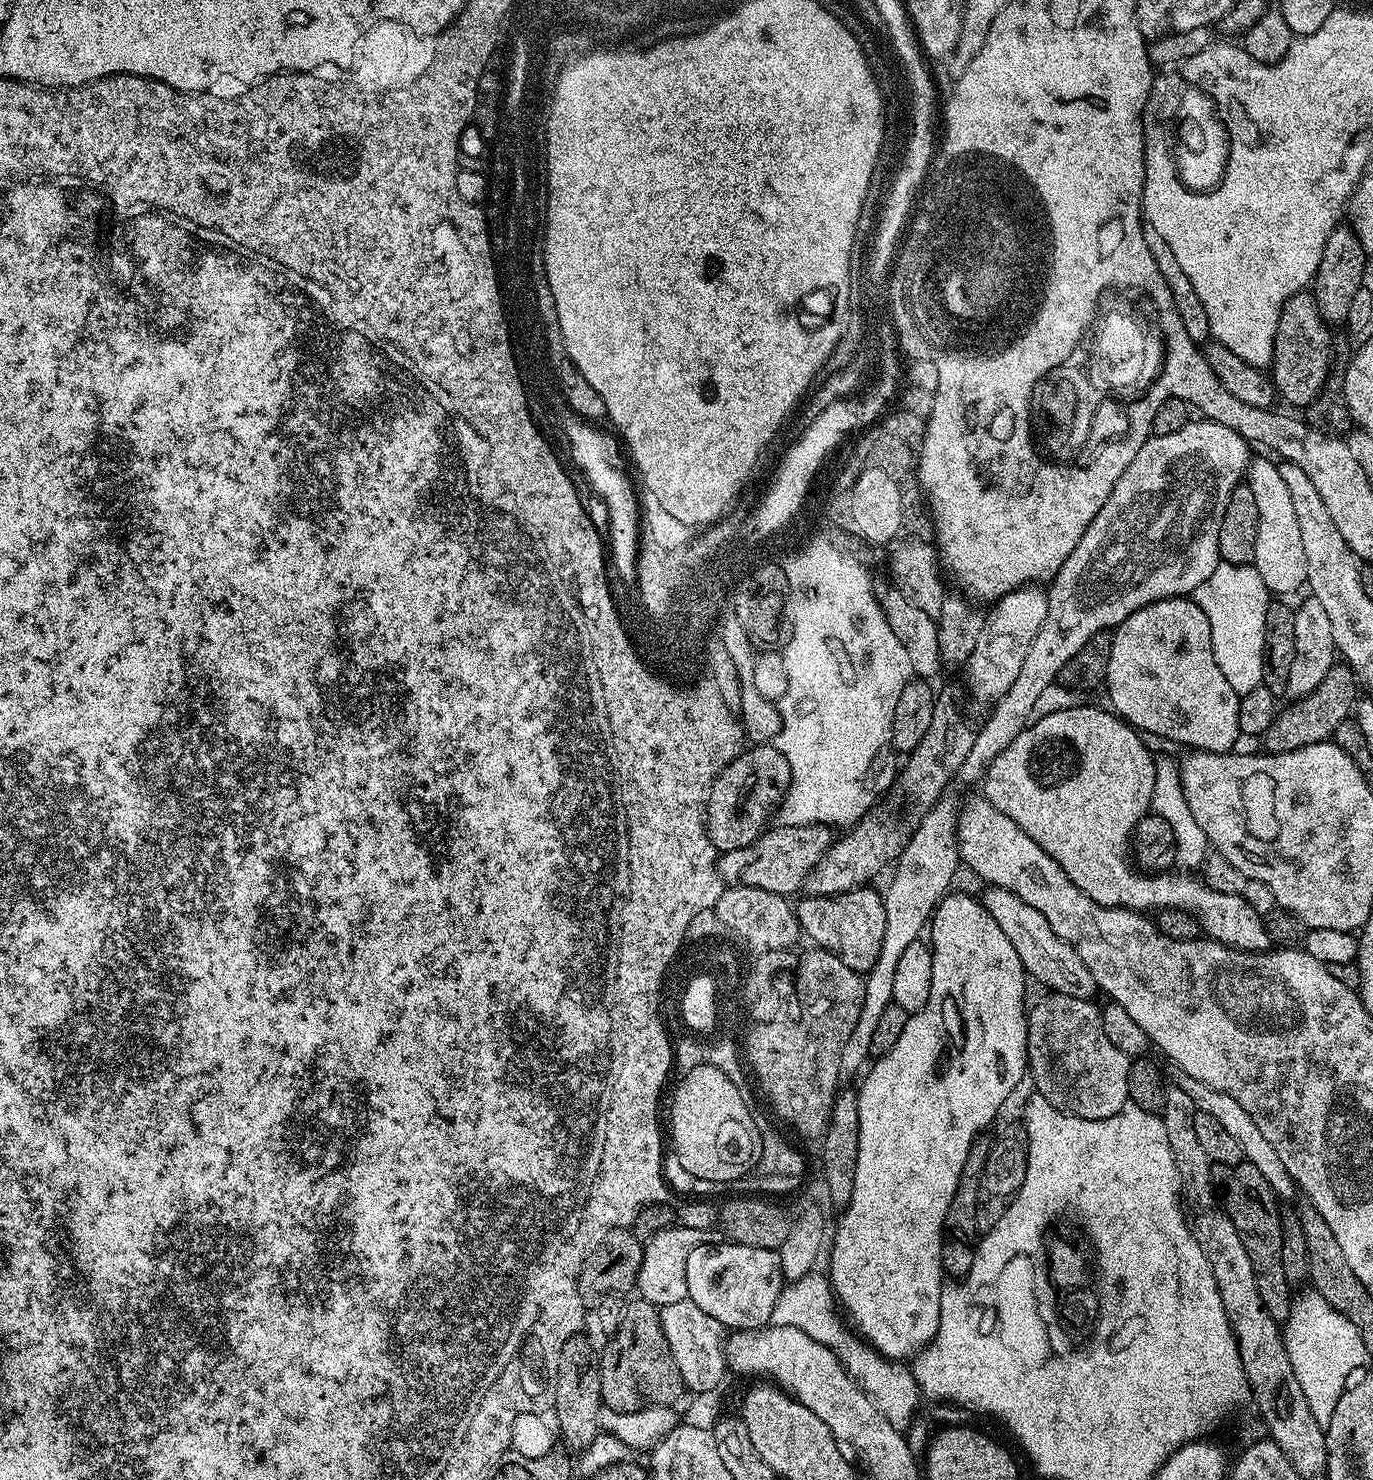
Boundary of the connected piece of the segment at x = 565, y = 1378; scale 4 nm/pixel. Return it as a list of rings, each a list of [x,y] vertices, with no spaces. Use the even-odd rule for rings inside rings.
[[[580,1339],[566,1340],[559,1345],[560,1361],[556,1364],[556,1396],[554,1392],[554,1408],[556,1404],[555,1431],[558,1433],[562,1444],[565,1444],[563,1447],[565,1449],[573,1448],[573,1453],[576,1454],[581,1453],[584,1448],[590,1446],[595,1436],[601,1432],[600,1423],[598,1422],[598,1410],[602,1407],[602,1382],[600,1381],[598,1356],[595,1351],[592,1353],[592,1348],[586,1341]]]

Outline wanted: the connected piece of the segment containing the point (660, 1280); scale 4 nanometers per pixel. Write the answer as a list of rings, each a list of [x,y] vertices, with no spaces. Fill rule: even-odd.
[[[679,1226],[660,1228],[652,1237],[647,1238],[643,1245],[641,1269],[638,1270],[637,1280],[634,1285],[639,1299],[650,1302],[662,1309],[670,1306],[670,1302],[682,1302],[688,1299],[686,1286],[686,1258],[690,1258],[693,1250],[703,1244],[722,1244],[726,1237],[719,1227],[713,1226],[706,1230],[690,1230]]]

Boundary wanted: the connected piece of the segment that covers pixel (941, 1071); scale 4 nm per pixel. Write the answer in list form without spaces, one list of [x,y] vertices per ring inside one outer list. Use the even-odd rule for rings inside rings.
[[[953,891],[951,894],[944,896],[943,901],[936,905],[936,909],[932,914],[930,921],[930,932],[932,930],[932,940],[930,939],[930,947],[932,950],[932,973],[930,974],[930,998],[926,1002],[926,1006],[921,1012],[914,1012],[909,1015],[906,1022],[906,1030],[902,1030],[902,1035],[899,1036],[898,1042],[894,1042],[894,1046],[890,1046],[890,1050],[885,1056],[875,1057],[874,1063],[876,1065],[867,1069],[865,1078],[861,1084],[858,1084],[858,1122],[860,1129],[858,1130],[858,1170],[854,1170],[854,1190],[850,1194],[850,1202],[843,1209],[844,1212],[840,1216],[840,1221],[835,1221],[834,1235],[830,1240],[830,1248],[832,1244],[832,1261],[826,1267],[826,1275],[831,1281],[832,1291],[835,1293],[835,1298],[838,1301],[839,1307],[845,1312],[848,1311],[848,1316],[852,1319],[851,1325],[855,1331],[866,1341],[867,1346],[873,1351],[884,1356],[885,1359],[897,1362],[908,1362],[915,1358],[928,1343],[936,1337],[938,1330],[938,1322],[940,1321],[940,1294],[942,1285],[946,1280],[946,1273],[942,1263],[942,1246],[944,1245],[944,1223],[946,1222],[946,1210],[950,1210],[950,1198],[954,1198],[954,1190],[958,1190],[958,1178],[962,1174],[962,1166],[966,1166],[966,1158],[970,1154],[970,1146],[976,1140],[977,1136],[981,1135],[992,1124],[992,1119],[1000,1112],[1000,1107],[1007,1102],[1012,1096],[1012,1091],[1016,1088],[1016,1083],[1020,1079],[1025,1079],[1026,1069],[1028,1066],[1028,1018],[1026,1015],[1026,1003],[1024,1004],[1024,980],[1026,981],[1026,973],[1022,962],[1018,958],[1014,946],[1010,946],[1010,938],[1006,938],[1006,934],[1002,934],[1002,926],[998,926],[998,922],[994,922],[994,918],[990,918],[990,914],[984,909],[983,903],[979,899],[976,900],[972,896],[963,896],[962,893]]]

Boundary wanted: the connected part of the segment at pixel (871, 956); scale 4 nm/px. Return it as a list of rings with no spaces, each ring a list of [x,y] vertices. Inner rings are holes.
[[[872,886],[851,888],[837,896],[809,896],[795,905],[796,921],[805,937],[820,942],[820,948],[834,954],[850,970],[867,974],[878,961],[882,951],[882,938],[886,935],[886,906],[884,897]]]

